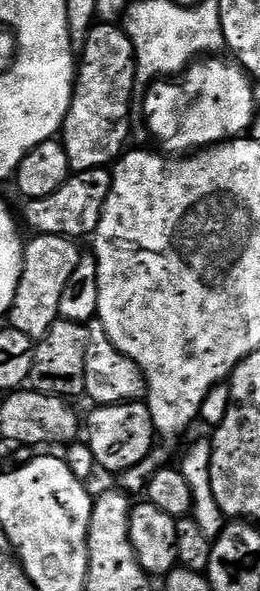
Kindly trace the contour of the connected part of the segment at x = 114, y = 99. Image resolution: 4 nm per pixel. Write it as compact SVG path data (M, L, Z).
M94 23L87 42L79 49L79 60L80 56L81 65L75 68L71 106L65 127L59 133L74 173L92 168L109 168L126 151L133 87L139 84L133 43L124 27L116 23Z

